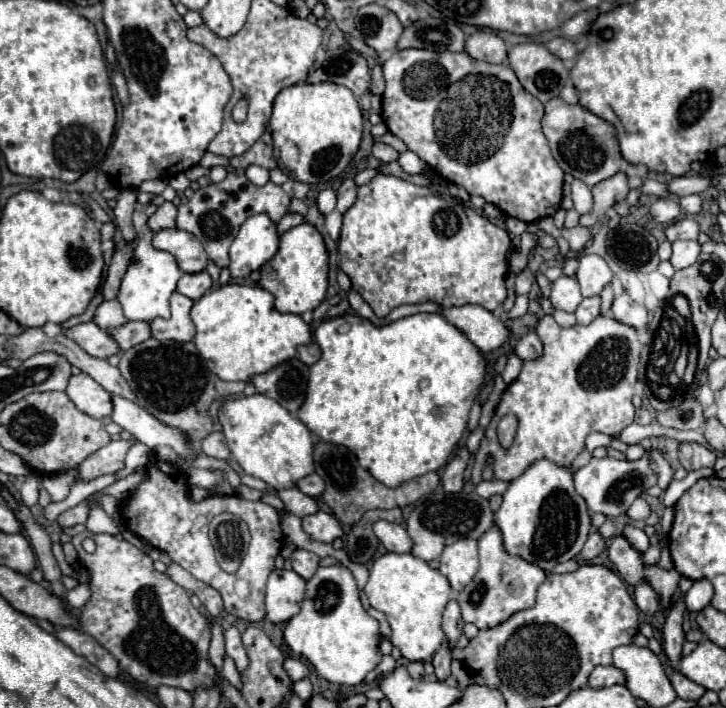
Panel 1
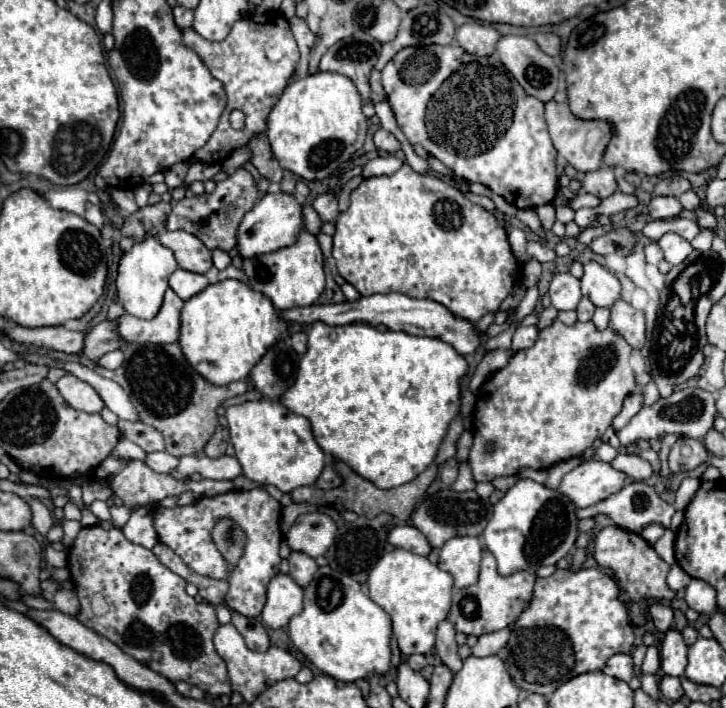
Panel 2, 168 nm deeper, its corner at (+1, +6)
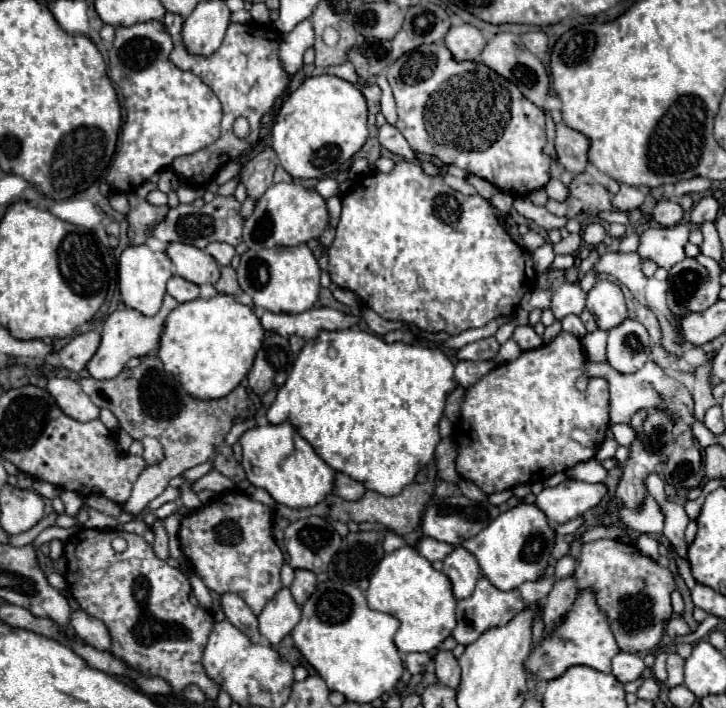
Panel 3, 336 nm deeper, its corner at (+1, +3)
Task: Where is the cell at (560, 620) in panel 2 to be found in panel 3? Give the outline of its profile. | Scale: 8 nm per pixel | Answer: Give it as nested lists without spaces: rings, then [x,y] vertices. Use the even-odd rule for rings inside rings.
[[[584,590],[578,594],[574,608],[562,618],[558,630],[552,636],[544,636],[540,648],[534,648],[526,660],[526,670],[528,674],[538,674],[540,680],[552,680],[562,676],[570,666],[582,664],[582,666],[590,666],[594,670],[600,670],[604,674],[610,674],[610,666],[612,666],[612,658],[620,652],[608,622],[606,622],[606,614],[596,606],[594,600],[594,592],[592,590]]]

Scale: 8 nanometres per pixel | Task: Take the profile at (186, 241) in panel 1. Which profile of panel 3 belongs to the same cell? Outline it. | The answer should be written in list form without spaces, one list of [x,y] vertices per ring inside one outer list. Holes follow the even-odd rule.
[[[174,242],[174,244],[168,244],[166,254],[170,256],[176,274],[192,284],[198,284],[198,286],[216,284],[220,278],[220,268],[216,260],[208,252],[198,250],[196,246]]]

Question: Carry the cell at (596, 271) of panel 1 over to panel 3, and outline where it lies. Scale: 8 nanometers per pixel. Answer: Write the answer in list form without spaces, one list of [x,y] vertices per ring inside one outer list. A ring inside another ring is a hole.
[[[598,280],[596,286],[588,292],[586,308],[590,314],[594,314],[600,330],[612,330],[628,318],[620,288],[608,280]]]

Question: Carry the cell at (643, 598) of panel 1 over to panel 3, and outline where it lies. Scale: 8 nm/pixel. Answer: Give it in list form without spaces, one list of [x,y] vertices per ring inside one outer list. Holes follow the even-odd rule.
[[[674,616],[668,620],[666,624],[666,634],[672,636],[672,638],[678,638],[678,636],[688,636],[690,634],[690,626],[684,622],[684,618],[680,616]]]

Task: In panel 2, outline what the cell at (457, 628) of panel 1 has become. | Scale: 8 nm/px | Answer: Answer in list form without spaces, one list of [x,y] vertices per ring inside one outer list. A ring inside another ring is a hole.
[[[444,619],[440,625],[438,625],[438,631],[436,631],[436,655],[440,657],[440,661],[444,665],[450,667],[452,673],[458,673],[462,669],[462,659],[458,657],[456,649],[456,631],[454,631],[454,623],[450,623],[450,619]]]

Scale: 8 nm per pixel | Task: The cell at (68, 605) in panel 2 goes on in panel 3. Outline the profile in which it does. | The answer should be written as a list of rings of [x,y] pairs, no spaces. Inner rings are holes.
[[[76,610],[76,612],[72,612],[72,628],[74,628],[76,636],[80,640],[84,640],[88,646],[102,650],[102,652],[110,652],[110,648],[112,648],[110,632],[108,632],[106,624],[100,622],[98,618],[88,616],[84,610]]]

